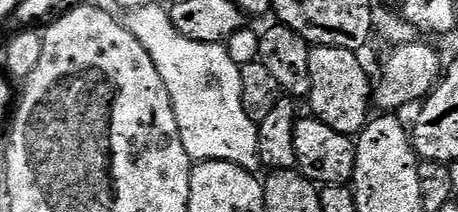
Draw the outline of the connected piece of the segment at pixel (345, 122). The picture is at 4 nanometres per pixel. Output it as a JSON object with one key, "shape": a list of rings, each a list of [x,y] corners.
{"shape":[[[322,45],[313,48],[310,53],[310,81],[309,93],[306,96],[311,116],[318,118],[322,123],[326,123],[326,127],[334,127],[334,131],[338,131],[342,135],[355,138],[370,120],[370,112],[374,105],[374,81],[368,78],[368,73],[364,70],[364,65],[359,61],[357,54],[350,49],[339,49],[338,47],[330,47]]]}

